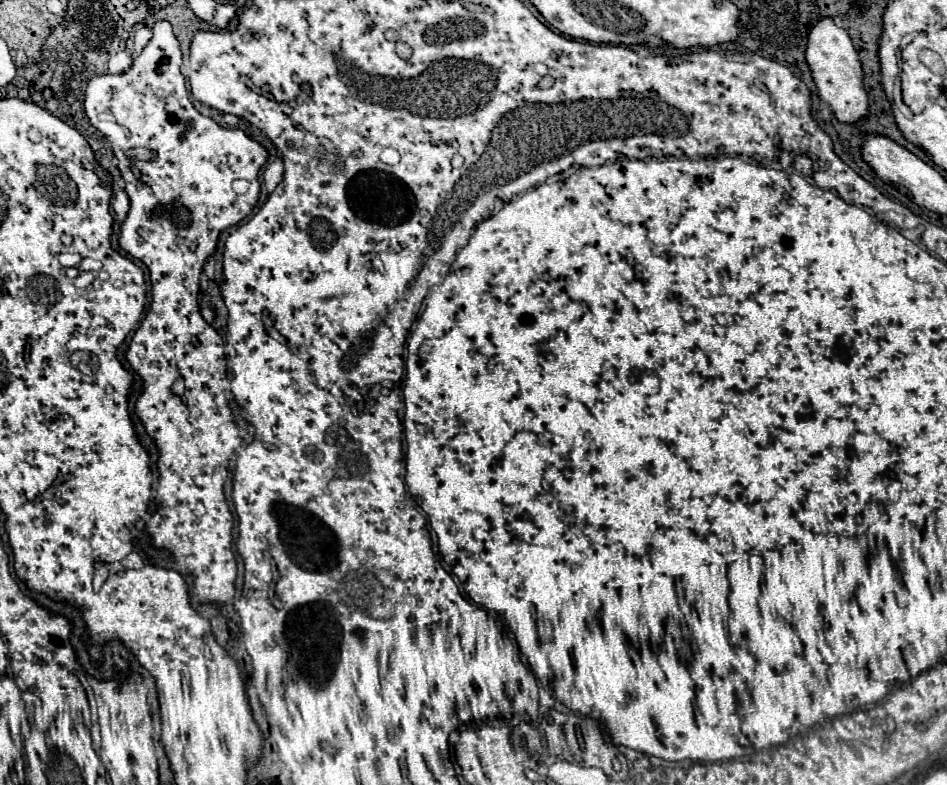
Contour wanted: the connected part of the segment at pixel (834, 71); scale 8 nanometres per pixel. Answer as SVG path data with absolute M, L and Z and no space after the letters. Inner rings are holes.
M824 18L812 24L810 36L808 36L806 62L810 64L812 78L820 92L820 100L830 106L830 110L840 122L854 124L868 116L868 94L864 90L864 72L862 72L860 58L846 30L836 26L834 20Z

